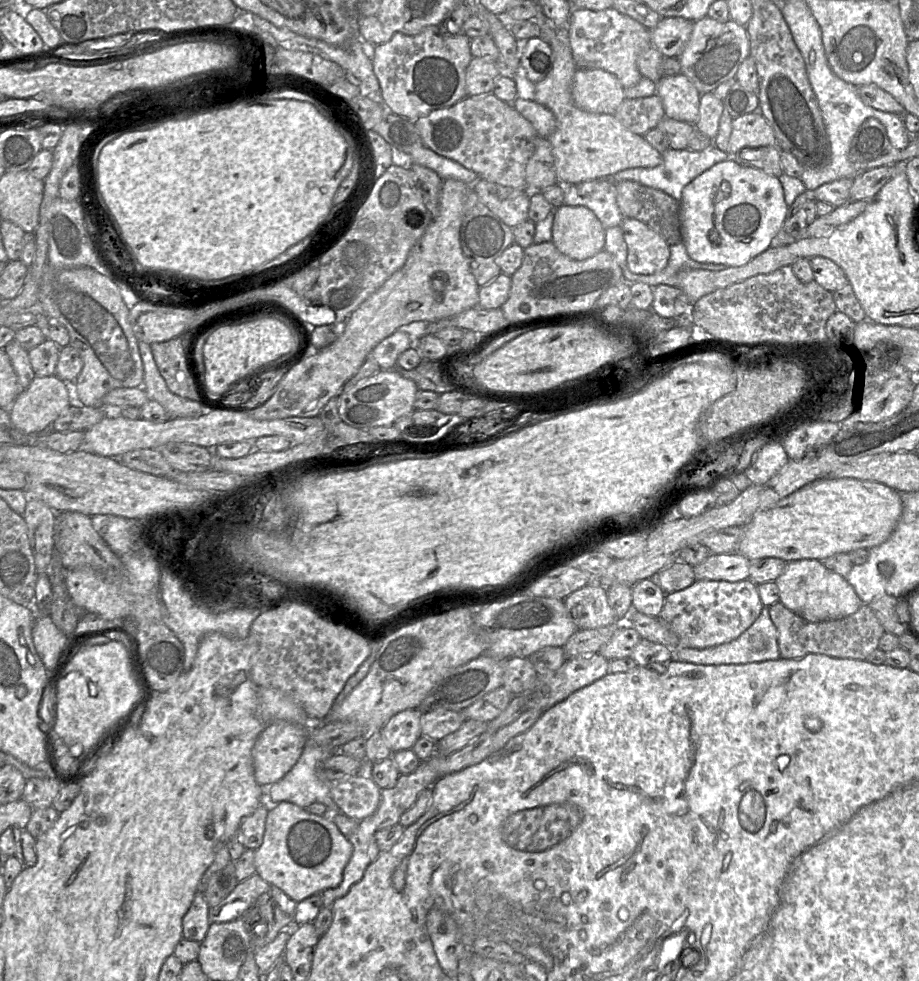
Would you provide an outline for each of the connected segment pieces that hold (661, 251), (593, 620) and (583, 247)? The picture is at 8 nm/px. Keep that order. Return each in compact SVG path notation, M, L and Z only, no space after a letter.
M624 218L620 226L627 244L627 266L631 272L651 275L666 267L670 249L659 234L638 219Z
M589 583L563 600L569 616L578 629L599 628L616 621L608 604L607 589L599 583Z
M562 205L554 210L552 242L572 260L586 260L604 250L606 228L585 206Z

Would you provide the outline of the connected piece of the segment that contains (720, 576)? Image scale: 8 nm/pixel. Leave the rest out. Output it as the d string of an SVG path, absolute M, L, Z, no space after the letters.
M739 553L712 554L693 567L695 580L739 582L749 579L751 561Z

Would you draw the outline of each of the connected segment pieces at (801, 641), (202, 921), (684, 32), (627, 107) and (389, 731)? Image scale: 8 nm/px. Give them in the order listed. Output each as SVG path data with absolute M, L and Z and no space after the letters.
M781 602L769 607L769 615L777 629L777 643L780 658L799 659L807 654L823 654L834 658L865 660L878 648L879 640L886 632L869 604L854 613L838 620L811 623L796 615Z
M197 892L182 919L183 938L199 943L204 940L210 925L209 907L204 894Z
M662 17L650 30L651 44L664 57L678 57L686 46L694 22L682 17Z
M655 94L643 98L625 98L614 116L629 131L645 135L665 117L665 112L660 97Z
M406 709L385 723L380 733L392 753L413 748L421 736L421 716L422 713L418 709Z

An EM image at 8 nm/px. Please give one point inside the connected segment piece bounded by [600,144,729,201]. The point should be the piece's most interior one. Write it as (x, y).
(679, 167)

